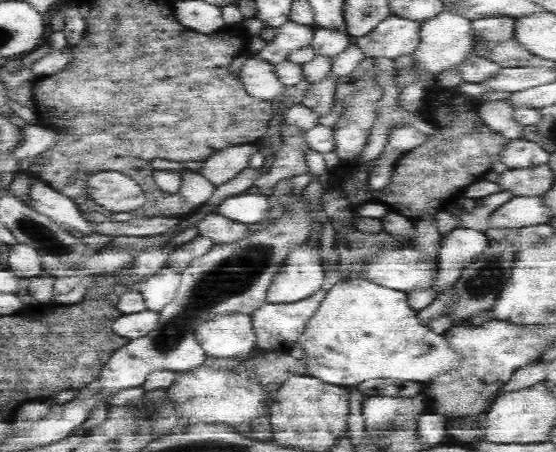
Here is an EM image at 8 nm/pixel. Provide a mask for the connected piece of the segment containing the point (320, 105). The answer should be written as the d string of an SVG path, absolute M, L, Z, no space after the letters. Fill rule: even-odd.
M328 72L328 76L324 80L312 82L312 86L308 88L306 94L302 94L302 106L310 108L312 112L318 114L318 120L322 116L332 114L332 108L336 104L336 88L338 88L338 80L334 76L334 72Z

